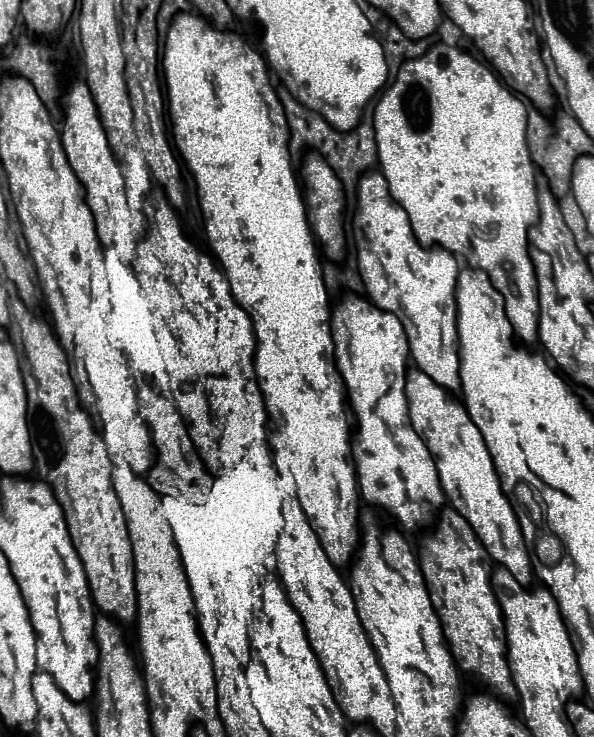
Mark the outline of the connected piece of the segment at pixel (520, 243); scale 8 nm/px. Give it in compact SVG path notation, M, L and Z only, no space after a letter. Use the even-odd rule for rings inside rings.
M436 44L430 48L428 54L414 58L414 60L406 60L400 66L398 78L394 82L392 88L388 88L382 96L382 100L378 102L376 110L374 110L374 130L376 130L376 146L378 146L378 160L380 160L380 170L384 174L384 178L388 180L388 190L390 196L408 212L410 222L412 222L412 230L420 242L422 248L432 248L434 244L440 244L442 248L446 248L448 252L458 252L468 260L470 268L482 268L488 272L492 286L502 292L502 296L506 298L506 316L510 320L510 324L514 326L514 340L518 344L526 344L526 346L534 346L538 342L538 316L540 316L540 308L538 308L538 280L536 280L536 272L534 272L534 264L528 256L528 228L538 224L538 202L536 202L536 180L534 180L534 166L532 166L532 158L526 146L526 126L528 126L528 118L526 118L526 108L520 100L516 100L494 76L492 72L482 66L480 62L476 62L470 54L466 54L460 48L452 48L446 44ZM510 260L514 264L512 270L512 278L518 282L520 286L520 298L514 298L508 290L508 274L502 270L502 262Z

